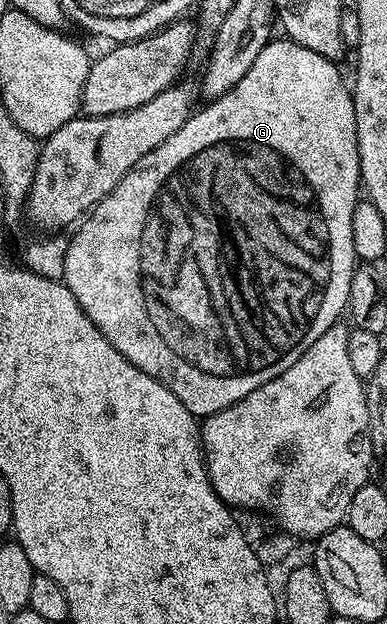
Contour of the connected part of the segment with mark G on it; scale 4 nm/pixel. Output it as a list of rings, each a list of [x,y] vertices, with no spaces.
[[[272,39],[268,41],[266,47],[261,51],[261,55],[257,55],[253,67],[249,67],[249,71],[245,71],[245,79],[241,79],[241,83],[234,85],[225,95],[214,98],[210,103],[207,103],[204,109],[202,106],[198,111],[192,113],[191,118],[181,127],[181,131],[173,131],[173,135],[169,135],[169,139],[165,139],[165,143],[161,143],[161,147],[149,151],[149,155],[145,155],[145,159],[137,162],[127,172],[125,179],[121,179],[121,183],[117,183],[117,187],[113,187],[113,191],[109,195],[105,195],[105,199],[101,199],[101,203],[97,203],[95,208],[78,222],[77,228],[74,230],[76,233],[70,234],[67,243],[62,282],[69,287],[69,291],[73,291],[77,303],[81,303],[81,311],[85,311],[85,315],[89,315],[89,319],[93,319],[93,323],[99,328],[101,335],[105,335],[105,339],[109,339],[109,343],[113,343],[113,347],[117,347],[117,351],[121,351],[121,355],[125,355],[125,359],[129,359],[129,363],[133,363],[133,367],[145,371],[145,375],[149,375],[160,381],[165,387],[169,387],[169,391],[173,391],[173,395],[177,395],[177,399],[181,399],[181,403],[185,403],[187,410],[197,419],[206,419],[212,417],[217,411],[225,411],[225,407],[245,399],[245,395],[249,395],[249,391],[257,391],[257,387],[261,387],[261,383],[269,383],[269,379],[273,379],[277,375],[281,375],[281,371],[293,367],[293,363],[297,363],[297,359],[301,359],[301,355],[305,355],[305,351],[309,351],[309,347],[313,347],[313,343],[317,343],[317,339],[321,339],[321,335],[325,335],[325,331],[329,331],[329,327],[337,324],[342,318],[339,317],[342,313],[344,316],[349,299],[349,287],[355,274],[357,258],[353,247],[353,213],[361,200],[361,186],[359,183],[357,123],[353,107],[353,93],[348,82],[347,85],[343,82],[343,77],[339,74],[338,69],[340,66],[336,62],[317,55],[317,51],[309,51],[309,47],[301,47],[296,41],[282,40]]]

